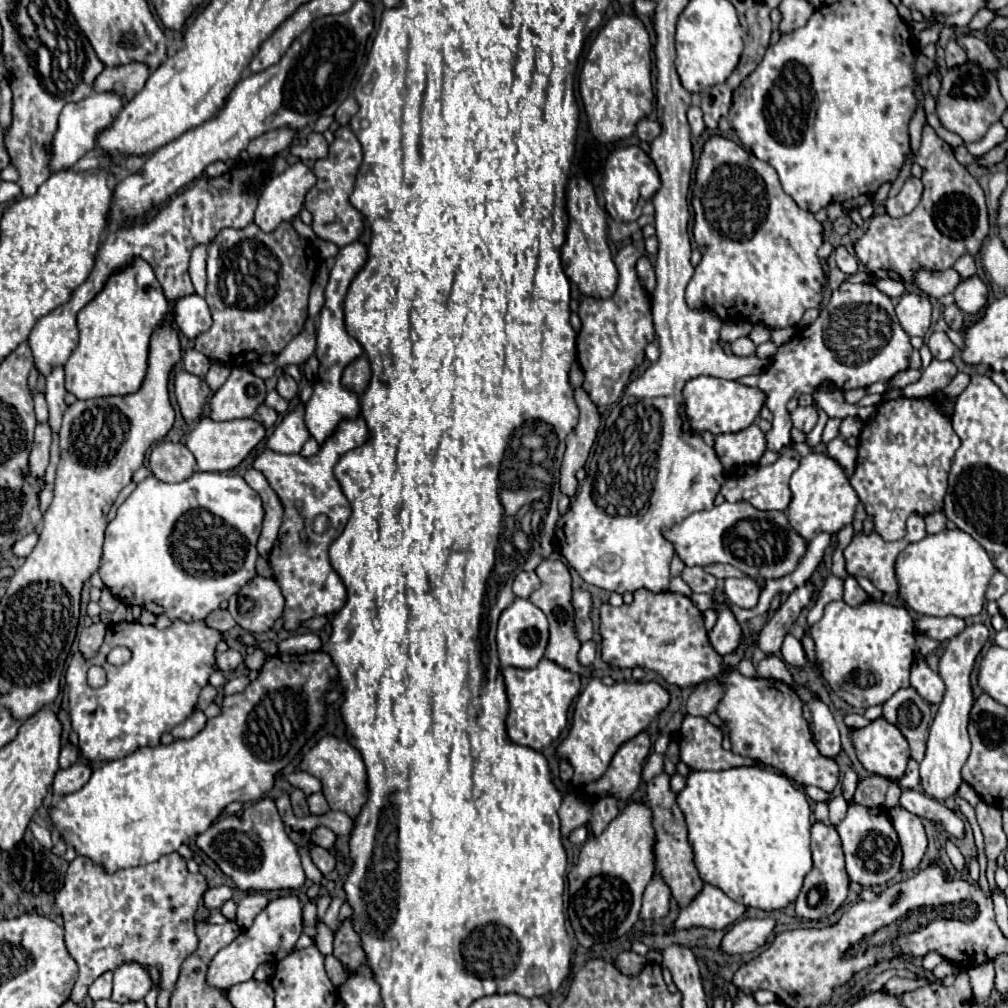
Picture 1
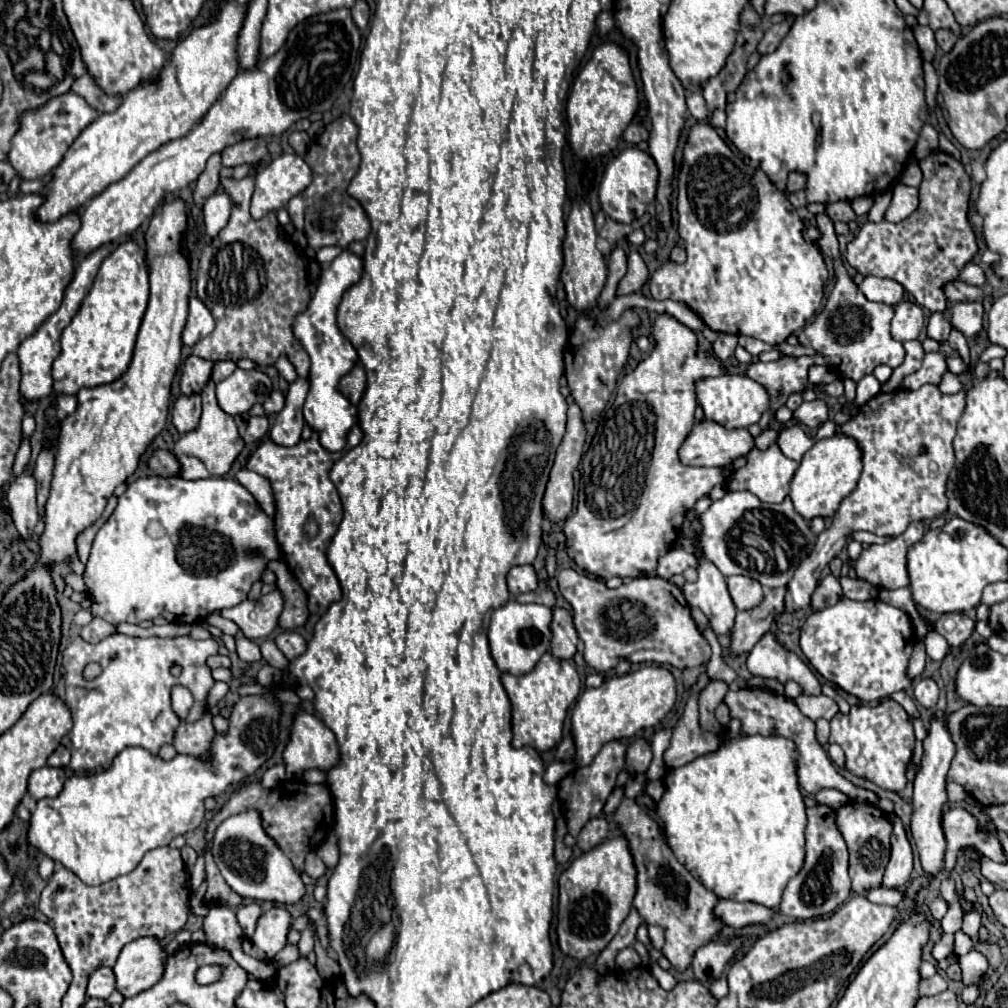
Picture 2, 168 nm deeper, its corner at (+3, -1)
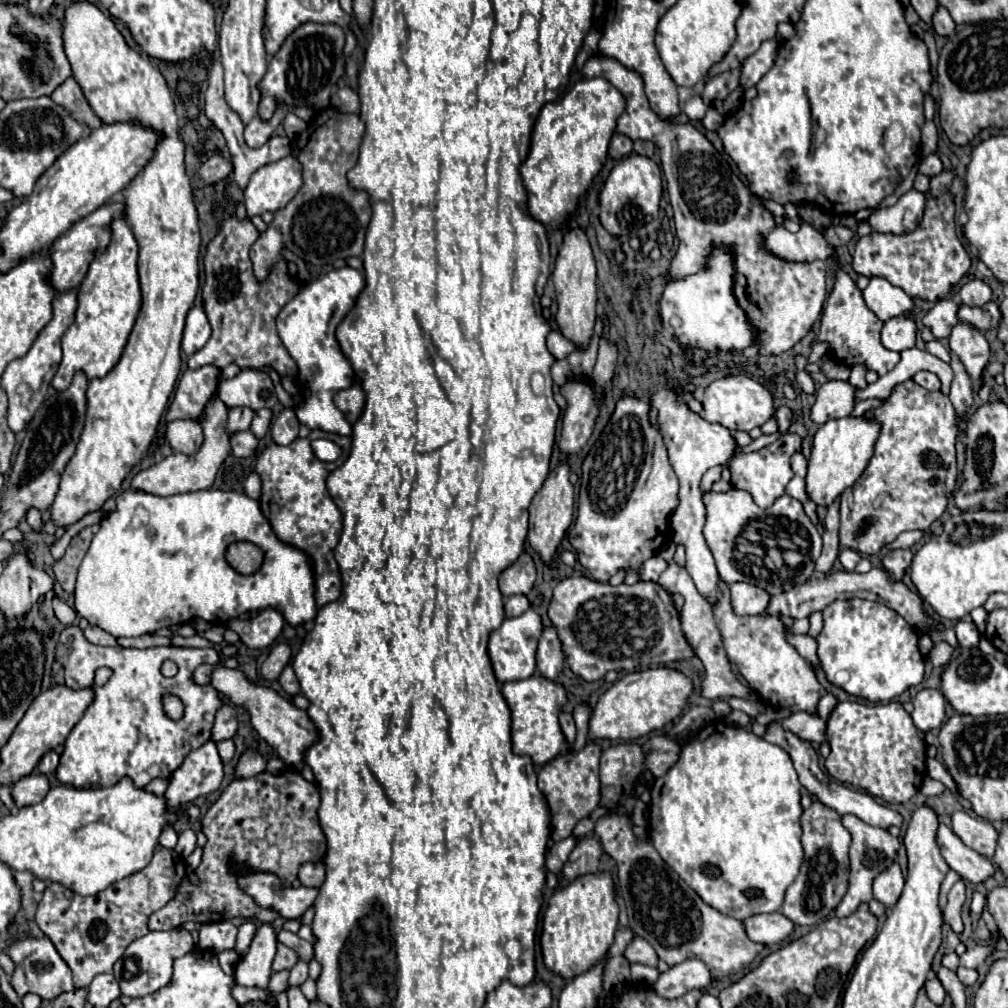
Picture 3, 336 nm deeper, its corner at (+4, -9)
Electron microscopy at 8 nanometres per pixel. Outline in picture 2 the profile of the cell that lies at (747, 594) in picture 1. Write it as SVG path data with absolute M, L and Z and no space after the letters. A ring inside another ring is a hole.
M733 575L733 577L727 577L727 585L737 609L753 609L763 601L763 587L759 581L751 577Z

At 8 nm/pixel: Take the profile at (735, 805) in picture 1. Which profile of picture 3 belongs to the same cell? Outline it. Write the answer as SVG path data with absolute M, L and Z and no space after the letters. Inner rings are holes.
M712 721L708 723L690 743L686 743L686 747L680 753L680 761L676 765L670 767L670 771L656 779L654 787L652 787L652 803L650 803L650 839L656 847L656 851L660 853L660 857L704 899L704 903L712 905L714 909L720 909L728 915L736 915L736 919L744 919L756 913L776 913L782 907L784 901L784 893L788 889L790 883L794 883L802 859L804 859L804 851L800 845L800 781L796 775L796 769L792 765L790 755L778 747L772 745L768 741L764 741L762 737L744 731L742 727L736 727L732 723L726 721Z

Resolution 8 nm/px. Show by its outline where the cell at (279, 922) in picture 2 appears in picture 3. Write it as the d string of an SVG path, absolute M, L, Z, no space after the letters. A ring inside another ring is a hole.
M268 923L260 925L250 951L240 957L236 965L236 981L238 985L268 985L270 975L272 975L272 961L276 955L276 929Z

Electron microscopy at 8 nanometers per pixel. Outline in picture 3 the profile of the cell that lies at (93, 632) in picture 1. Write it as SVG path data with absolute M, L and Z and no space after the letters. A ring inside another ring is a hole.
M88 625L84 629L84 637L94 645L116 645L116 639L110 633L106 633L104 629L96 627L96 625Z

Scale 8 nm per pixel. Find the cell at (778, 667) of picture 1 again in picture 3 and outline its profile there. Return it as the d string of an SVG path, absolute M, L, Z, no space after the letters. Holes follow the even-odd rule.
M726 583L722 585L722 601L714 605L714 619L718 623L724 649L730 663L738 667L750 689L770 707L790 707L796 711L816 713L816 705L822 697L824 687L818 683L812 667L804 657L786 641L786 629L778 617L738 617L730 607L730 595Z

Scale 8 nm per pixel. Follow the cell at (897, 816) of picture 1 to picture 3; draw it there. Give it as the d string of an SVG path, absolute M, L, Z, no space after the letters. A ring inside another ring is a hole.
M892 863L884 873L874 879L874 897L886 907L894 907L904 889L904 875L900 863Z

